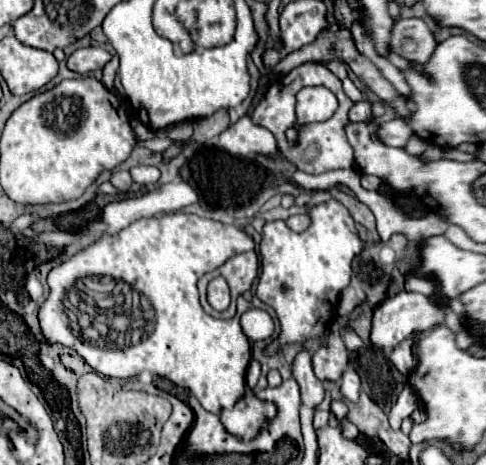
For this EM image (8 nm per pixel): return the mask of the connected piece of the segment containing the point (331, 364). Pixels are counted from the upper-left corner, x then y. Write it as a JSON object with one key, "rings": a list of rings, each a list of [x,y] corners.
{"rings":[[[337,317],[329,327],[329,341],[313,355],[313,371],[321,381],[339,381],[343,377],[343,369],[349,363],[349,351],[339,335],[339,325],[341,317]]]}

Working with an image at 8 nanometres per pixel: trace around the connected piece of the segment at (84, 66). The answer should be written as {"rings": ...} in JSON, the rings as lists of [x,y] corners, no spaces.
{"rings":[[[85,47],[85,49],[77,49],[69,59],[67,59],[67,67],[75,73],[87,75],[95,69],[103,69],[107,63],[111,61],[111,55],[101,49],[101,47]]]}

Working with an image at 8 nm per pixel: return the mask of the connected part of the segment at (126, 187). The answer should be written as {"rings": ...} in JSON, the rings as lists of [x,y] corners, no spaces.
{"rings":[[[115,171],[113,177],[111,177],[111,183],[113,183],[119,191],[123,191],[123,193],[131,191],[131,187],[135,185],[133,179],[131,179],[131,173],[129,173],[129,171]]]}

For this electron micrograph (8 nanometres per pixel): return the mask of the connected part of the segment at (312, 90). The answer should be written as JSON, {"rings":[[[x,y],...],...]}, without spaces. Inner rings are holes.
{"rings":[[[305,87],[297,93],[297,121],[325,121],[337,109],[337,99],[325,87]]]}

